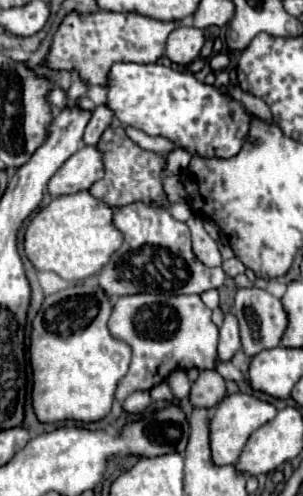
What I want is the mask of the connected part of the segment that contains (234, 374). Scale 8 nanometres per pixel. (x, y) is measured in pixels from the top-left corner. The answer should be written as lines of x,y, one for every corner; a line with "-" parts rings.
216,360
214,370
216,370
224,380
232,380
232,382
244,382
244,380
246,380
246,374
240,372
232,362
220,362
220,360

